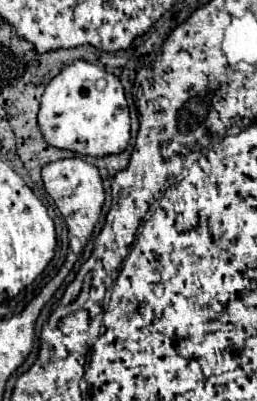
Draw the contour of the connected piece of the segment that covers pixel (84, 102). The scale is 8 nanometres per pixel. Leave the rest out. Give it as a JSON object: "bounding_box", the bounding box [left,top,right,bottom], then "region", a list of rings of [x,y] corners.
{"bounding_box":[39,61,131,157],"region":[[[73,61],[57,77],[53,77],[51,83],[47,85],[43,99],[41,99],[41,109],[39,109],[39,127],[43,131],[45,141],[53,147],[59,147],[59,149],[87,153],[91,157],[121,153],[131,139],[131,135],[129,135],[129,107],[127,107],[127,99],[125,99],[125,91],[123,91],[121,81],[113,73],[107,73],[103,67],[99,67],[95,63]]]}

